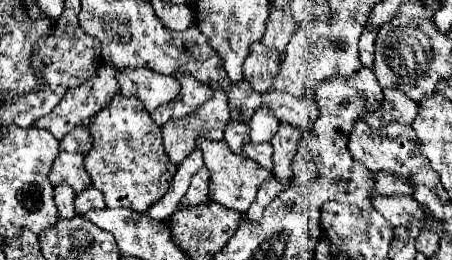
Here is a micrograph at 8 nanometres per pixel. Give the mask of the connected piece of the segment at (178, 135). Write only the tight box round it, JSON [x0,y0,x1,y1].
[163,87,231,167]

